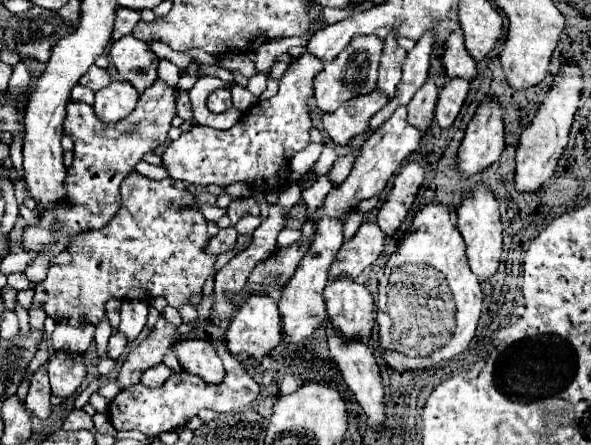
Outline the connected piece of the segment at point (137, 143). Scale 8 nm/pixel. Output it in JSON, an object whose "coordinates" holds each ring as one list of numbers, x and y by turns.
{"coordinates":[[158,78,150,88,146,88,146,92,142,92,134,112,126,120,112,126,96,120,92,106,70,100,70,104,66,106,64,134,74,140,74,162,68,168,66,176,66,190,72,206,60,206,52,212,42,212,36,226,24,228,24,248,34,252,42,250,42,254,26,268,26,276,32,284,38,284,46,278,46,272,50,268,48,260,64,252,72,236,84,230,104,228,116,216,120,208,122,180,128,176,128,172,132,172,134,164,138,164,146,152,164,146,168,140,170,122,176,116,174,92,178,92,176,86,168,86,164,80]]}

